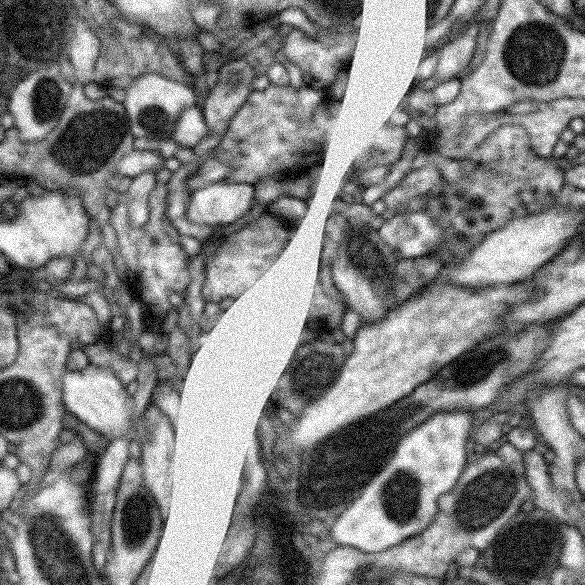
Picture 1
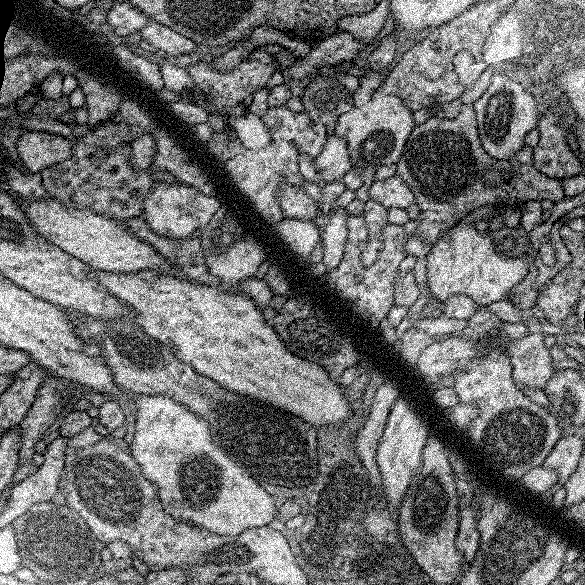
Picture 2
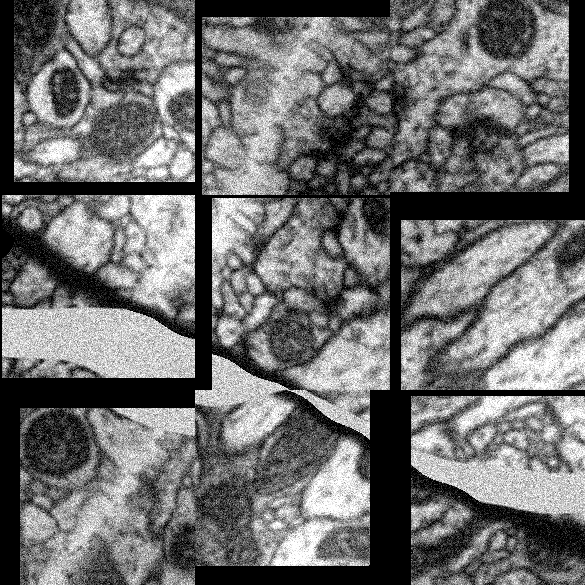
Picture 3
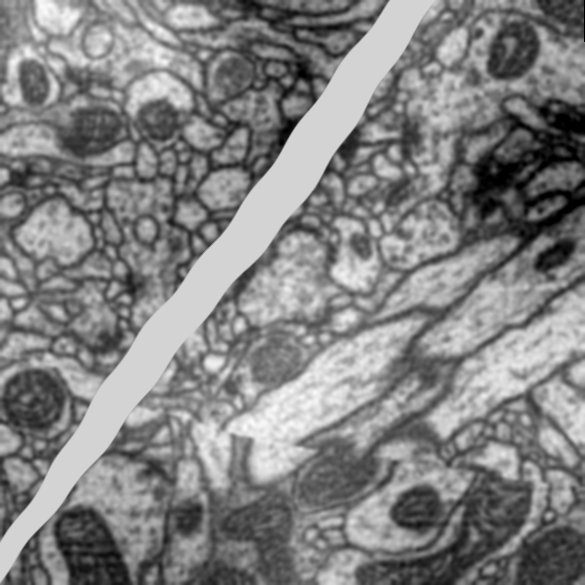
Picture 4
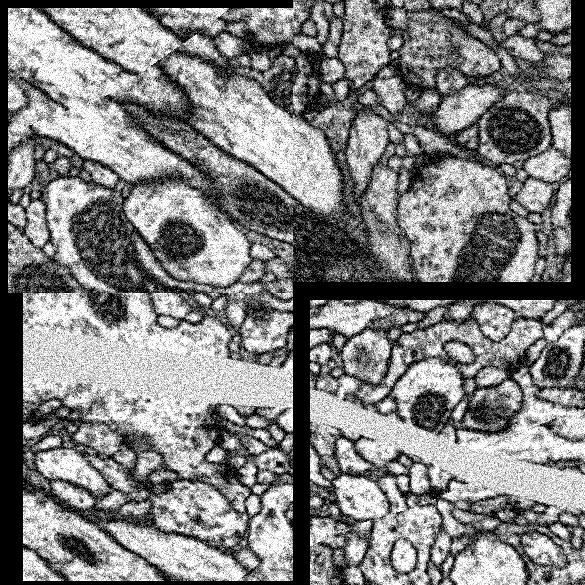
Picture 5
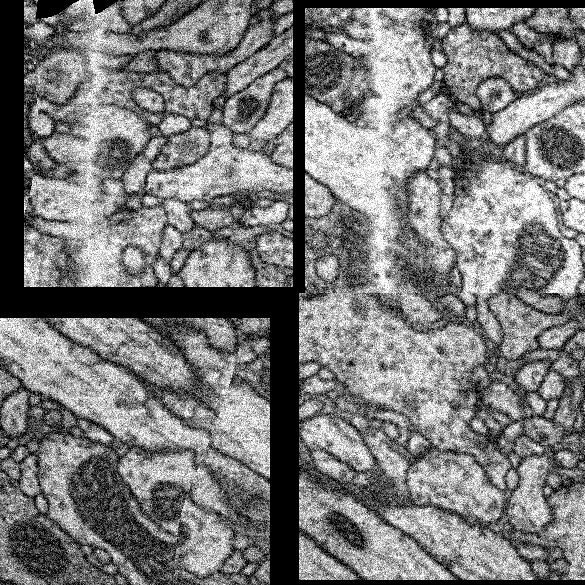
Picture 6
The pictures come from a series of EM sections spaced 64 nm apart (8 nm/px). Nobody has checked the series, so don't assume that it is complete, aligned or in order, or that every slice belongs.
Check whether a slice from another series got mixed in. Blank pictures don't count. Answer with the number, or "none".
none

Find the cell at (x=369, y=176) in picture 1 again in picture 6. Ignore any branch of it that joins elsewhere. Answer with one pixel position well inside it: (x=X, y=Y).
(x=543, y=431)

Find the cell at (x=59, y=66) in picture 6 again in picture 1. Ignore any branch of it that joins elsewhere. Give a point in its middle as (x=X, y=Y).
(x=235, y=80)

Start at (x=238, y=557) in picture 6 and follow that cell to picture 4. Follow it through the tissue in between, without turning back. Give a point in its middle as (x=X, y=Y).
(x=335, y=536)

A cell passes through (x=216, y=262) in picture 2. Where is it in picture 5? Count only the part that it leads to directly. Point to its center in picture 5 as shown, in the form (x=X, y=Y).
(x=270, y=535)

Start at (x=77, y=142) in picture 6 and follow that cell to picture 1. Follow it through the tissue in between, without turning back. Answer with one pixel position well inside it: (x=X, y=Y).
(x=190, y=130)

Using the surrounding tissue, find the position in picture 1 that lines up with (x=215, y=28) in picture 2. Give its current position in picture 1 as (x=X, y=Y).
(x=338, y=5)

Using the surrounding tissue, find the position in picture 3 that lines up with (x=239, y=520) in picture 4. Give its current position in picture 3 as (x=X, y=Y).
(x=198, y=507)

